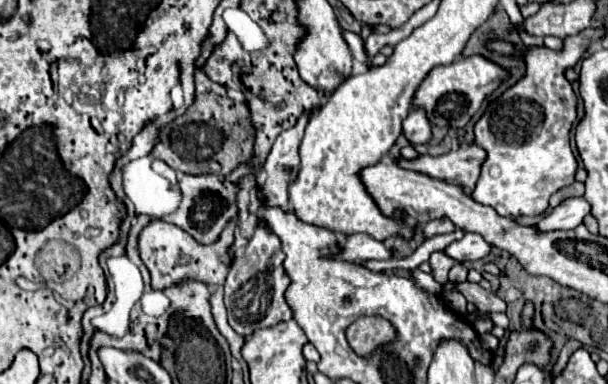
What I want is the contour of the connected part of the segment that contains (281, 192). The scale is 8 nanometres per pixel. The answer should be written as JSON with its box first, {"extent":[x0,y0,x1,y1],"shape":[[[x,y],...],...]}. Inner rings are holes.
{"extent":[263,110,311,208],"shape":[[[305,110],[297,124],[285,132],[281,132],[269,150],[265,160],[267,180],[263,184],[267,204],[275,204],[281,208],[289,208],[289,194],[287,194],[287,168],[297,168],[299,164],[299,146],[303,140],[303,130],[307,126],[311,112]]]}

